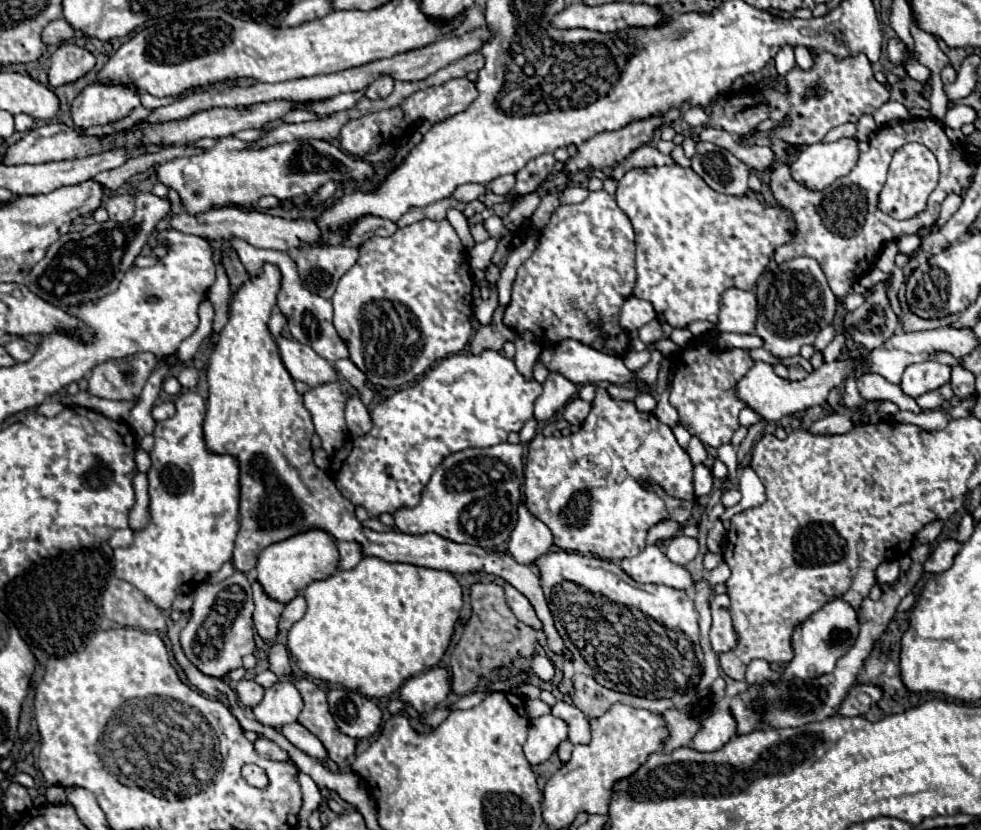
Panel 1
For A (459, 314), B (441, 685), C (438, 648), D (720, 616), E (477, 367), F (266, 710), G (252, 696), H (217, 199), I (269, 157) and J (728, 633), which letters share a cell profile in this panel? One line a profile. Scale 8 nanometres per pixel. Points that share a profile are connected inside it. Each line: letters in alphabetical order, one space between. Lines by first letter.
A
B
C
D J
E
F
G
H I

